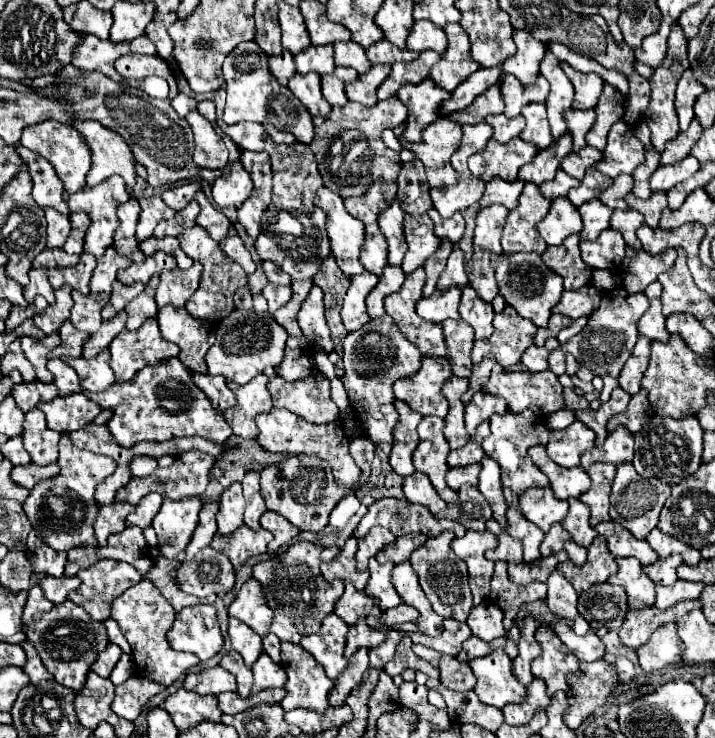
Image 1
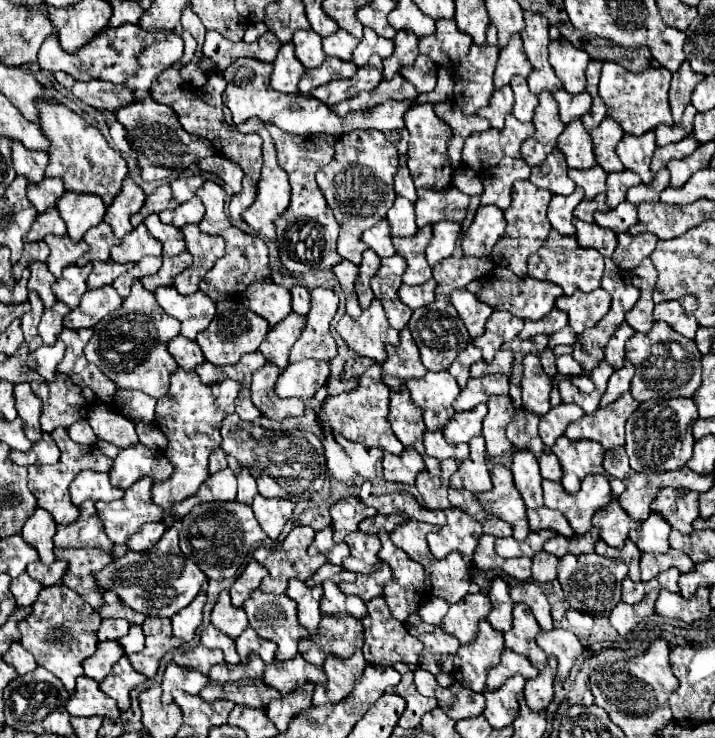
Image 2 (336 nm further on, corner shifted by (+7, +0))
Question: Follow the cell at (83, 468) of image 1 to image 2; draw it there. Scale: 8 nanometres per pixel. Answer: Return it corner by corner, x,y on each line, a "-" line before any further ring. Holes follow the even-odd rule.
56,429
52,433
52,439
56,441
58,449
60,449
60,459
56,465
30,465
28,467
28,487
34,493
38,507
46,509
48,513
52,513
56,523
64,523
70,525
78,519
78,507
70,501
68,495
68,487
72,483
72,479
84,471
84,469
94,469
94,471
110,471
112,469
112,459
106,457
96,445
88,447
88,445
78,445
68,437
66,429

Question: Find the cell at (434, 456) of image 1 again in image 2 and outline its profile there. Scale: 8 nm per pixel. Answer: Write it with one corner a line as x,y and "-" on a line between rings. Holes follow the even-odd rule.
390,399
388,423
390,423
394,435
400,439
400,443
404,447
416,449
422,455
426,469
432,475
440,475
440,461
430,457
422,445
424,417
422,417
420,407
416,407
416,403
412,403
412,399

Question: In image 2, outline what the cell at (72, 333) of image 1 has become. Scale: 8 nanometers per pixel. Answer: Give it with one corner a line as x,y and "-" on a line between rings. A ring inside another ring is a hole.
54,303
54,307
46,309
44,315
42,315
42,321
38,325
38,331
40,331
40,337
44,339
46,345
54,345
60,331
64,329
62,325
62,319
70,313
70,307
66,303

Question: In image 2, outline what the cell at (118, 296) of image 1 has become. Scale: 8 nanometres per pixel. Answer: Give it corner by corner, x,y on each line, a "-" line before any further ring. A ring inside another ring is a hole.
108,259
104,263
96,261
92,273
86,279
86,283
88,283
90,289
98,289
98,287
104,287
104,285
112,285
112,281
118,275
122,275
124,271
128,271
128,265
132,265
132,263
116,263
112,259

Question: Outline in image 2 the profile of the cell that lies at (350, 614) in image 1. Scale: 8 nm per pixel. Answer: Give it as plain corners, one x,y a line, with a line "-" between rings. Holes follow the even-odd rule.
324,563
324,565
320,567
320,571
316,571
316,575
312,575
312,579
306,579
306,583
308,583
310,587
320,585
324,579
330,579
330,581
334,581
334,583
340,583
340,577
338,577
340,571
342,571
342,567
332,565
332,563

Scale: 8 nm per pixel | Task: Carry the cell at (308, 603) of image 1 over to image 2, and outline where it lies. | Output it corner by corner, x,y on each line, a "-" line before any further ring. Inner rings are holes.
294,527
282,543
276,543
272,547
260,547
260,549
254,551
254,559
268,569
268,577
264,577
262,583
260,583
260,589
264,593
274,593
274,595
286,593
286,587
288,587
288,579
290,577
308,579
326,561
324,555
310,557
306,553
306,549
312,543
312,539
314,539
314,529
312,527

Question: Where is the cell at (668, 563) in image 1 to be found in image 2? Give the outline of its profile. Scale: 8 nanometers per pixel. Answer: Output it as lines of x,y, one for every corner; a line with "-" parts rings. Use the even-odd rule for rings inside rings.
650,515
644,523
640,523
638,529
630,531
630,539
638,545
640,551
650,551
650,553
662,553
668,551
668,535
672,527
666,523
662,515

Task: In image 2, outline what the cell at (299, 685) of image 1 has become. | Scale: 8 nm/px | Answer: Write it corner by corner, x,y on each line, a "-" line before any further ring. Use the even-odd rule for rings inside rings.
260,589
252,591
250,599
244,603
250,627
256,629
256,633
264,639
270,639
278,645
276,649
276,659
278,661
288,661
294,659
294,655
298,653
298,639
308,637
310,633
304,631
304,627
300,627
300,621
296,619
296,603
292,603
292,599
288,599
288,595
272,595
272,593
262,593

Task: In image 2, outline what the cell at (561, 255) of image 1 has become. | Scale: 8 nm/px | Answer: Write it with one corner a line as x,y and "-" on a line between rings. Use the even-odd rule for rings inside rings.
556,229
550,231
546,243
528,257
528,277
540,281
552,281
564,289
564,295
574,295
576,291
594,291
600,287
600,279
604,273
604,257
596,249
582,249
574,235
560,235

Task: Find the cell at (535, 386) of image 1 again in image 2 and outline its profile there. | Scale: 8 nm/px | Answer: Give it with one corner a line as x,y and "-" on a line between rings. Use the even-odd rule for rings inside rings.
500,349
500,351
496,351
496,357
492,359
492,363
488,363
488,369
484,369
484,373
500,373
500,375
510,377
512,361
514,361
514,353

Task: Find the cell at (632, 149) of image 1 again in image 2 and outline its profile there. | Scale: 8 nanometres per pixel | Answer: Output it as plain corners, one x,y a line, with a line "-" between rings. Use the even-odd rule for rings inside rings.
604,117
602,123
590,133
592,141
594,141
594,155
598,165
606,171
622,171
624,165
620,163
618,155
616,155
616,145
620,143
620,139
624,137
622,127
612,119
612,117

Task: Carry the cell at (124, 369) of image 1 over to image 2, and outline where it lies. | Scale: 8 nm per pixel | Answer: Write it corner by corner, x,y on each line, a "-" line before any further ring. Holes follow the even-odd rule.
140,281
132,285
128,299
122,301
118,311
106,315
96,327
94,337
84,347
86,359
94,363
106,377
120,389
138,389
154,399
168,393
168,379
176,371
174,357
166,351
172,337
180,333
180,323
162,311
154,293
146,291

